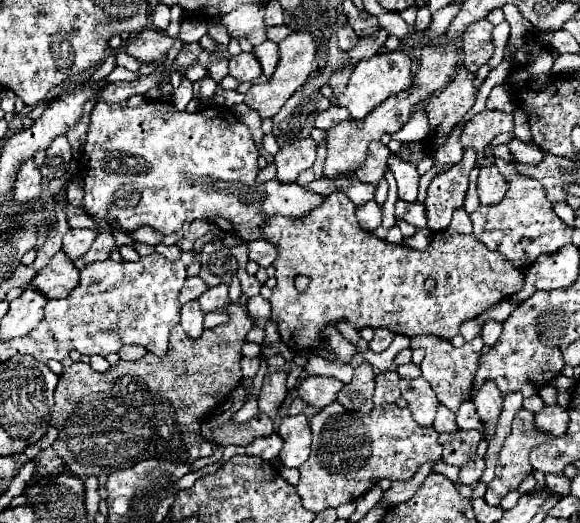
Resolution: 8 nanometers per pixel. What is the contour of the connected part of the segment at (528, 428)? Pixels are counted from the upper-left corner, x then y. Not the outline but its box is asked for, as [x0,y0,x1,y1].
[485,409,555,505]

